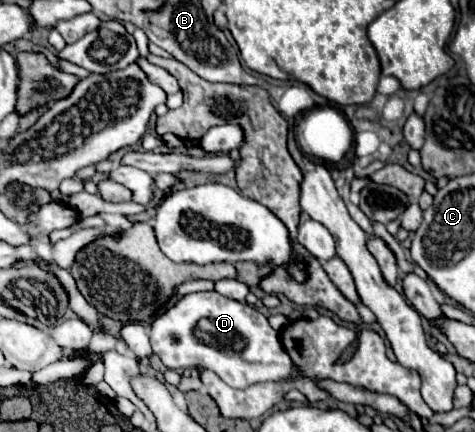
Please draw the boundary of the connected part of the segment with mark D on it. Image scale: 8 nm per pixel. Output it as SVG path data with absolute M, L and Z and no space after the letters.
M197 292L183 296L171 310L151 326L151 348L171 368L209 368L233 388L247 388L257 382L283 380L295 368L281 346L267 318L253 306L221 296L219 292Z

